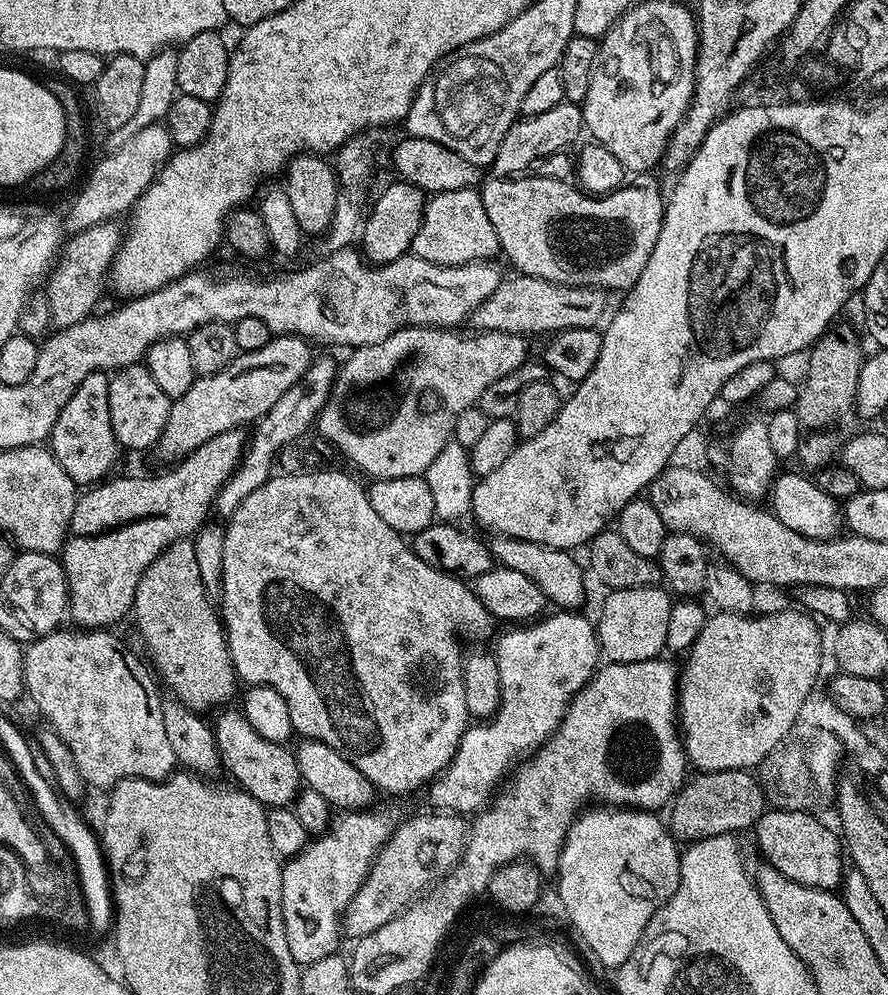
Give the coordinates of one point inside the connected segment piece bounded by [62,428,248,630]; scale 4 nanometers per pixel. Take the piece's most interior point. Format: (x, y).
(119, 527)

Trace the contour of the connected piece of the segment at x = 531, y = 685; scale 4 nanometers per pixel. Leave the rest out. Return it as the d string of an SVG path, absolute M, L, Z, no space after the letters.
M572 610L553 613L523 626L509 627L509 632L497 638L494 655L500 675L500 705L487 722L465 728L454 758L427 785L433 809L453 814L479 812L491 801L517 761L552 737L568 703L592 679L602 656L593 621L576 616L580 614Z

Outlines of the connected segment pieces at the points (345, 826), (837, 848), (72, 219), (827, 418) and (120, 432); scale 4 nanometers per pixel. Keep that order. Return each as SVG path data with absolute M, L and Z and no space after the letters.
M368 806L363 810L344 810L339 813L340 816L331 821L328 825L328 831L309 839L308 845L297 856L291 857L282 867L282 922L286 926L286 943L290 946L290 954L294 954L294 962L301 966L307 966L318 962L318 958L326 958L327 956L337 955L336 948L342 941L342 917L348 904L356 897L358 890L362 886L362 882L368 876L368 872L372 868L372 863L376 861L376 856L380 853L380 845L384 844L391 838L392 832L398 823L398 815L392 808L376 808L377 806Z
M765 810L758 818L754 833L756 833L756 844L760 847L763 859L772 867L777 868L787 880L798 882L807 888L817 890L836 890L841 887L846 871L846 856L842 851L842 840L835 831L832 832L819 820L812 816L811 811L791 812L790 810Z
M163 123L146 126L146 130L138 130L126 146L101 155L101 160L92 168L84 189L76 196L76 201L62 216L62 224L69 233L90 230L90 226L107 224L115 221L116 216L131 213L138 198L152 185L154 178L163 170L164 163L172 156L174 145L172 135Z
M840 328L837 332L825 332L812 345L807 356L808 373L794 405L800 427L798 460L811 470L819 470L837 459L844 443L857 431L856 391L866 352L860 349L860 340L850 329Z
M143 363L131 364L113 371L110 376L110 426L114 426L114 438L121 449L133 448L140 452L143 448L155 449L160 443L160 435L168 421L172 401L154 382L154 374Z

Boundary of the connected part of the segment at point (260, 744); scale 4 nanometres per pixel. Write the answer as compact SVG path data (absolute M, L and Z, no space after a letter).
M243 711L223 712L214 721L216 745L223 771L228 771L233 776L231 779L258 803L263 804L265 809L289 807L302 787L295 751L283 744L266 742L266 738L262 738L262 734L258 734L254 726L246 722Z

